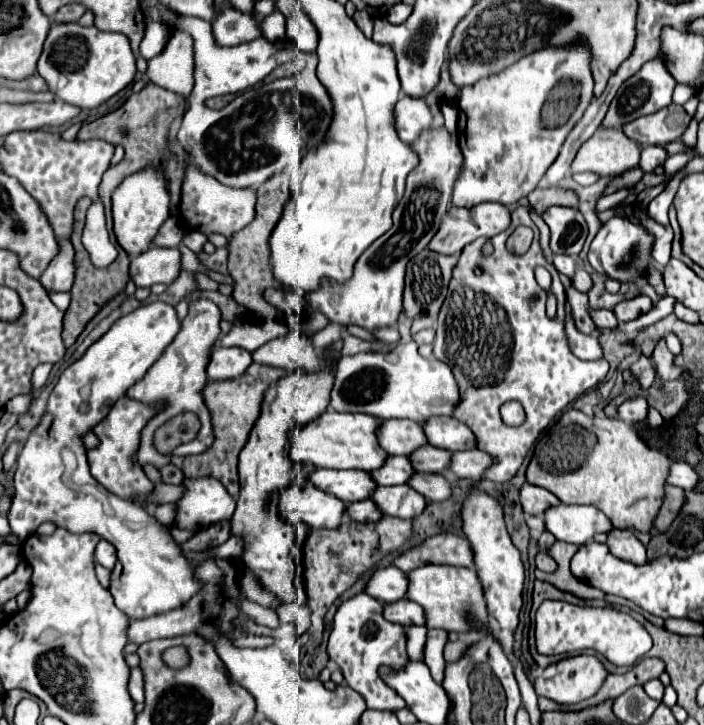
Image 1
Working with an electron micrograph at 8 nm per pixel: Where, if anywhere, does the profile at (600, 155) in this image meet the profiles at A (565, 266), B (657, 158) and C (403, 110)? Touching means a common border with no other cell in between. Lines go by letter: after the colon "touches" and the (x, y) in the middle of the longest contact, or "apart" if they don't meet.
A: apart
B: touches (640, 156)
C: apart

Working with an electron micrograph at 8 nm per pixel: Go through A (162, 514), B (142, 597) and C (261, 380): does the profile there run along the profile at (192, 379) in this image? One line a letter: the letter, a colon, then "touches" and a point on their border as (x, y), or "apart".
A: apart
B: touches (156, 359)
C: touches (211, 427)

